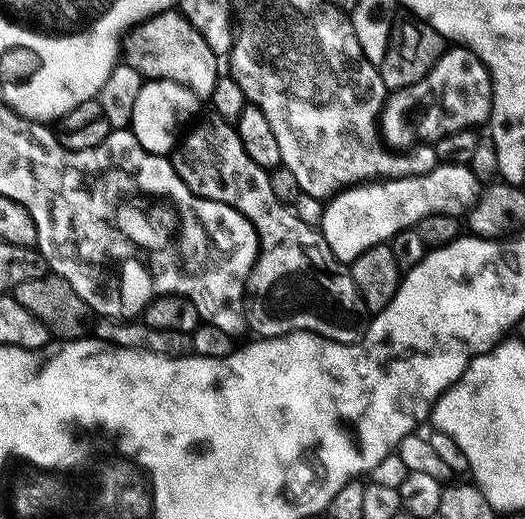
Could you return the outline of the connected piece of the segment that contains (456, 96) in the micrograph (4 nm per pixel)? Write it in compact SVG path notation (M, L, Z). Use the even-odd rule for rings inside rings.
M451 45L444 50L437 65L433 65L433 69L429 69L429 73L421 81L388 94L383 100L382 110L377 115L377 131L382 142L399 153L406 152L419 144L435 145L447 135L479 129L482 123L484 126L491 117L492 97L491 78L485 65L477 57L477 53L473 53L467 47Z

